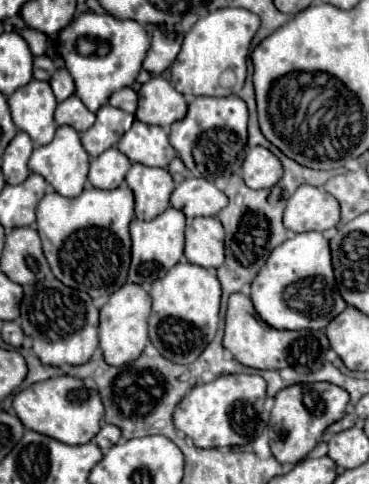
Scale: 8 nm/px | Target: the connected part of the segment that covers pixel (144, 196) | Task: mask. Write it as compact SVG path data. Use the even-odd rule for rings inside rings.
M133 163L125 181L135 195L137 219L151 221L169 207L169 195L175 185L165 169Z

